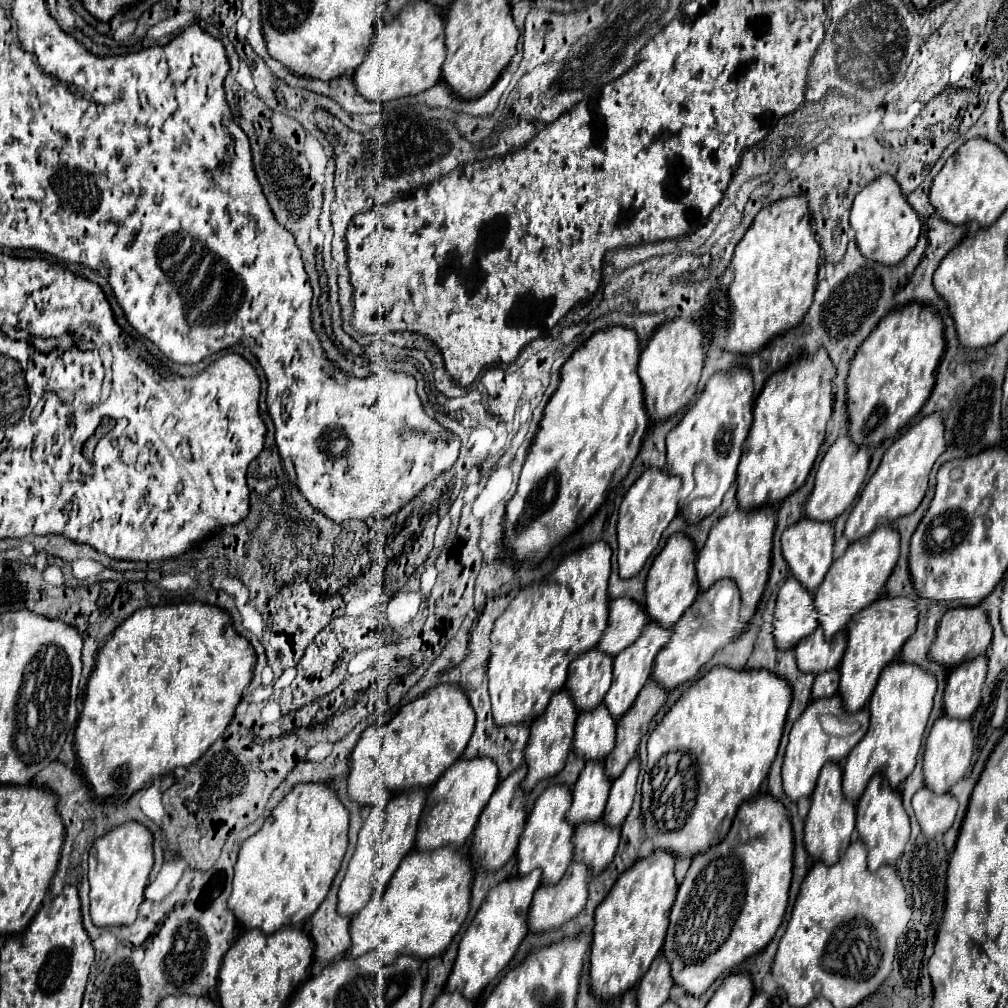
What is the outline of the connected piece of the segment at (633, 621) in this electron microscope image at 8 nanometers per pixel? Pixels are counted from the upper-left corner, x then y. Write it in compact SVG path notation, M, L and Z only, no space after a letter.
M616 598L610 602L608 626L598 642L598 650L616 656L628 648L642 632L648 622L646 610L632 598Z

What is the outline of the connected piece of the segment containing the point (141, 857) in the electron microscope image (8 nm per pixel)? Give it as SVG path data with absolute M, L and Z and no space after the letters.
M124 822L100 836L88 854L90 880L90 916L96 926L122 926L136 920L138 906L144 900L144 888L152 870L152 832L140 822Z

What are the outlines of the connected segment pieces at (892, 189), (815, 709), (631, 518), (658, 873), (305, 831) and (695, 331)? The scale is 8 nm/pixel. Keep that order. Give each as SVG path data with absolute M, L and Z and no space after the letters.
M888 174L878 176L858 192L850 212L850 226L856 232L856 244L860 252L870 260L890 266L898 264L916 246L920 236L918 212L912 210L904 194L900 192L900 186Z
M830 696L824 700L814 700L804 710L804 716L796 720L796 724L790 730L790 742L784 756L782 766L782 784L786 796L796 802L804 796L810 796L814 792L816 780L820 776L820 770L826 762L842 762L848 752L862 740L862 736L868 730L870 712L860 710L856 714L850 714L844 710L840 696Z
M648 468L626 492L618 510L618 566L620 578L632 578L656 550L664 528L678 514L680 478L670 476L664 470Z
M656 850L648 858L636 860L636 864L616 880L600 908L596 908L590 950L590 990L600 998L616 998L634 988L660 952L678 892L674 862L676 856L672 856L672 852Z
M296 784L292 792L272 810L264 826L250 836L238 854L234 866L234 890L228 900L230 910L246 928L260 928L270 934L282 926L298 926L316 912L324 902L332 880L336 878L342 858L348 848L348 826L350 814L338 800L338 794L328 784Z
M690 318L668 320L652 334L640 354L638 366L638 374L644 386L644 404L652 420L666 420L690 404L704 368L704 358L706 348L702 328Z

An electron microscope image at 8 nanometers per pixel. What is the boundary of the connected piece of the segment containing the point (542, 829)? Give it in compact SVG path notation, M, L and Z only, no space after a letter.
M564 784L548 786L534 802L532 812L528 814L526 830L524 830L518 850L516 850L518 868L520 868L522 876L530 874L534 868L542 870L542 884L556 884L564 876L566 868L570 866L570 862L574 858L574 844L572 844L574 824L568 822L570 802L572 802L572 790Z

